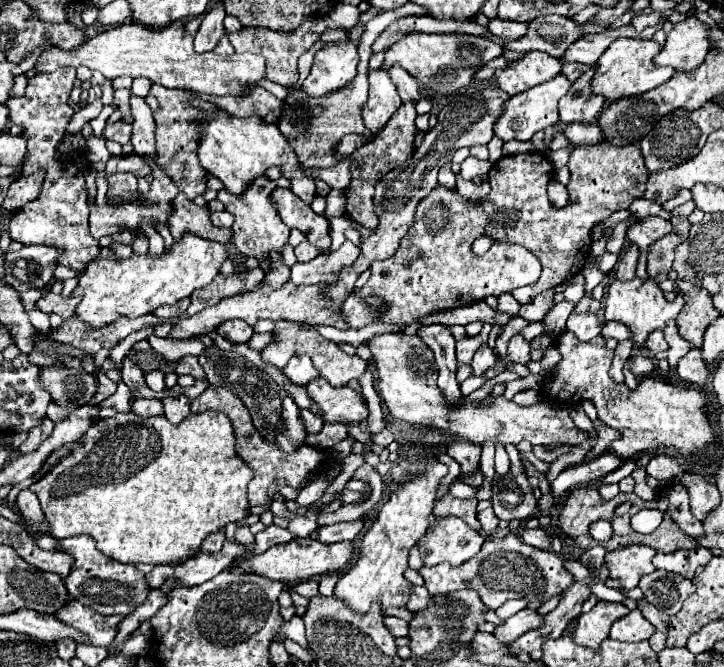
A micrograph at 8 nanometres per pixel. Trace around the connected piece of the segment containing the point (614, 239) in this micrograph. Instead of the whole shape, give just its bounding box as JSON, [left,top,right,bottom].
[606,217,637,255]

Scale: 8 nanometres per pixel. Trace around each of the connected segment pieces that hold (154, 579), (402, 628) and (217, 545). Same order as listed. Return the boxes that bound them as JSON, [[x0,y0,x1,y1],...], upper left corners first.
[[146,566,174,588],[384,616,408,638],[202,530,226,552]]

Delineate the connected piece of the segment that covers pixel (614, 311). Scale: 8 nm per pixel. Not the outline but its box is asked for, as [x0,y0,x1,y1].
[604,276,684,346]

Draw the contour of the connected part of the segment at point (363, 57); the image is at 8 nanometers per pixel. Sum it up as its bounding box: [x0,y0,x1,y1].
[278,2,426,168]

